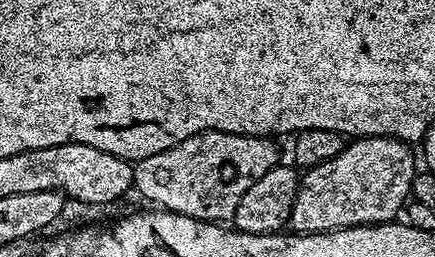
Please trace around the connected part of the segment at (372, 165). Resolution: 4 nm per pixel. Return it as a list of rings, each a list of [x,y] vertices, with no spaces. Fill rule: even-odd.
[[[367,135],[347,142],[332,161],[309,168],[299,178],[289,230],[311,235],[397,220],[411,198],[414,185],[416,168],[410,151],[413,151],[411,144],[383,135]]]

